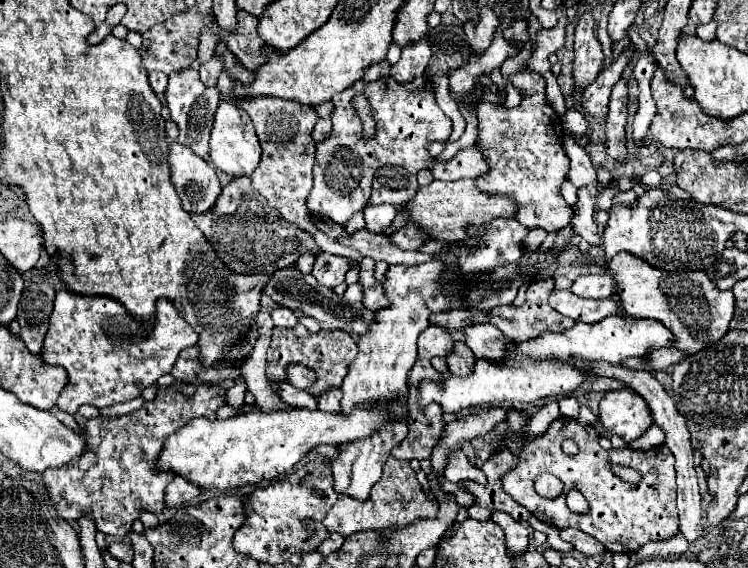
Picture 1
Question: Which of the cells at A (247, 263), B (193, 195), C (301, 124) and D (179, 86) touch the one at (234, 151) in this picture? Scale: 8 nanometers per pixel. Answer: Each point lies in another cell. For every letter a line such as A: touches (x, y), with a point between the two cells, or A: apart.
A: touches (242, 175)
B: touches (213, 166)
C: touches (255, 133)
D: touches (212, 125)

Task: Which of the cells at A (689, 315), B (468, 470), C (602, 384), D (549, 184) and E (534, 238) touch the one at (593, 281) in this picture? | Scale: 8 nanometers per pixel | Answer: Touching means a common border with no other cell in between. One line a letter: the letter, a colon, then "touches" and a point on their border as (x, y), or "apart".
A: touches (612, 280)
B: apart
C: apart
D: apart
E: apart

